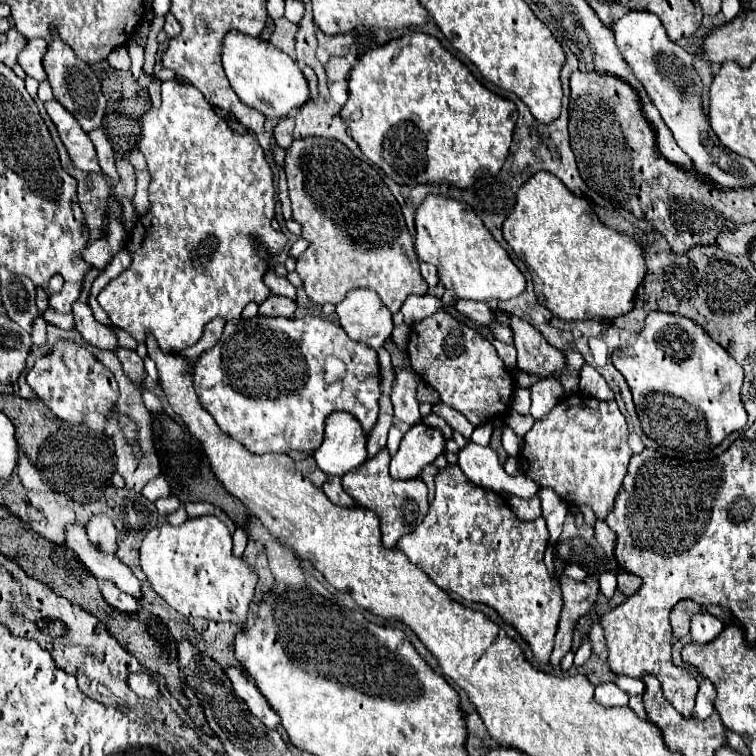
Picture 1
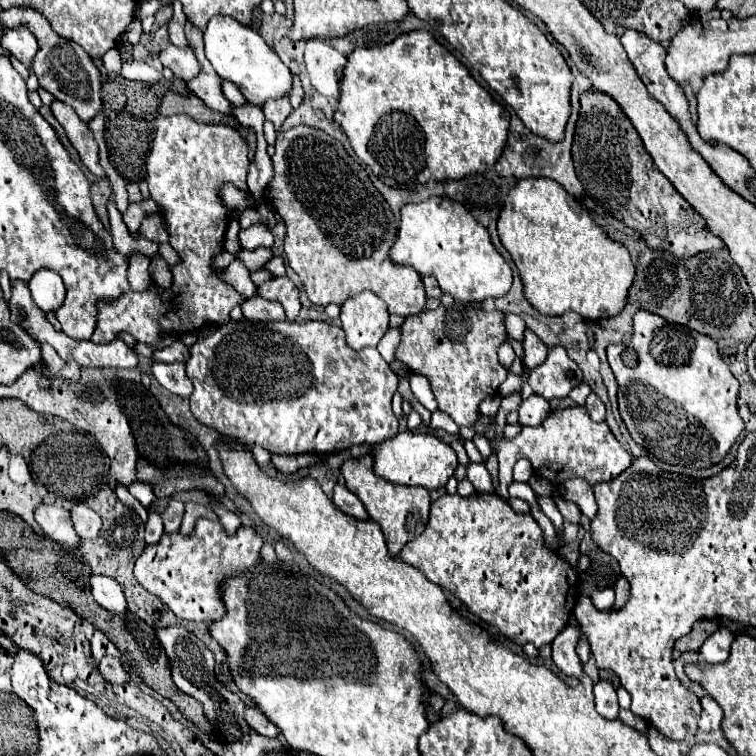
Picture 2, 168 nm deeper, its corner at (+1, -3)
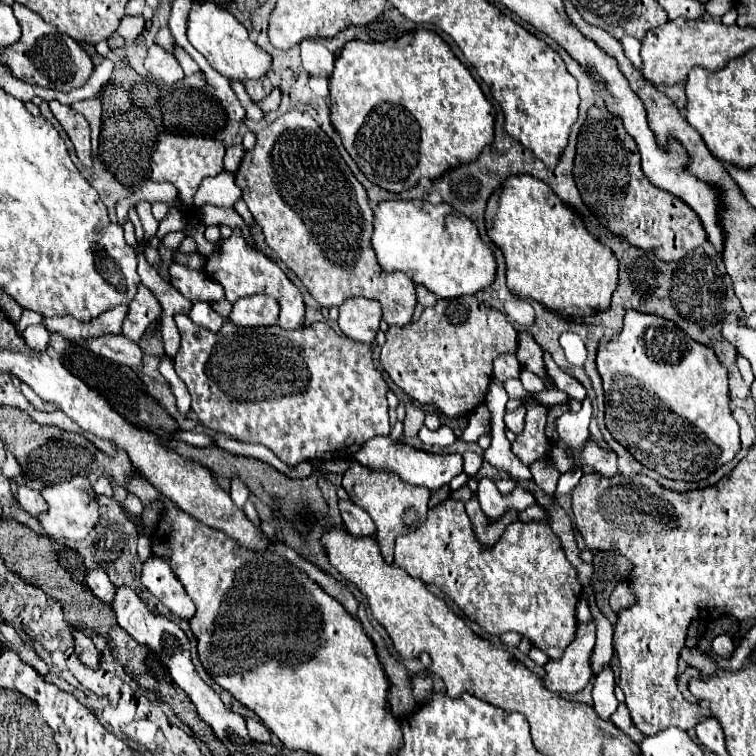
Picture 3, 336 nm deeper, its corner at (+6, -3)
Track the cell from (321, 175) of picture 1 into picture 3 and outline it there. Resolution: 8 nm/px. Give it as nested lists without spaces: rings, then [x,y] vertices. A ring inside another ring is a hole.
[[[289,111],[257,131],[257,143],[253,149],[245,151],[241,165],[235,171],[235,183],[241,187],[243,201],[251,215],[261,225],[267,245],[297,273],[319,305],[339,307],[345,299],[361,295],[383,305],[383,321],[389,325],[403,327],[411,321],[417,305],[415,283],[405,273],[381,271],[369,243],[373,233],[373,211],[365,187],[355,179],[335,143],[321,131],[313,117],[305,111]]]

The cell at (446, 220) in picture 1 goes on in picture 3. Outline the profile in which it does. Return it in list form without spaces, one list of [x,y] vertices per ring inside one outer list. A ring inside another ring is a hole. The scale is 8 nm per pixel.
[[[383,201],[377,207],[373,207],[373,235],[371,235],[371,247],[377,255],[377,261],[383,271],[401,271],[413,279],[413,283],[423,285],[431,293],[435,293],[439,299],[459,297],[459,295],[475,295],[477,291],[489,287],[495,279],[495,259],[491,249],[481,241],[477,227],[463,217],[461,213],[453,211],[447,203],[431,205],[429,201]]]

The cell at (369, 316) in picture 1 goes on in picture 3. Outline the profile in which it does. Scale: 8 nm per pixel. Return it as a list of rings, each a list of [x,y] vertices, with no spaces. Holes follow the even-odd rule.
[[[353,297],[339,307],[339,329],[353,341],[371,345],[381,323],[381,305],[373,299]]]

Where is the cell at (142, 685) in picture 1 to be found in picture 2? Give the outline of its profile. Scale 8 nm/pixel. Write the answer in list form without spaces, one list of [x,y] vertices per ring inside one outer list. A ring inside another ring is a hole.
[[[104,657],[100,661],[100,673],[106,681],[116,683],[116,685],[126,685],[130,681],[130,673],[122,667],[122,663],[114,657]]]

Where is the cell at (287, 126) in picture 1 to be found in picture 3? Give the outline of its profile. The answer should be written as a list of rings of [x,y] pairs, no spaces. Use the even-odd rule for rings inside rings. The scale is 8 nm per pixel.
[[[269,77],[247,79],[247,81],[243,81],[243,85],[245,85],[245,89],[247,89],[247,93],[249,93],[249,97],[251,97],[253,101],[259,101],[259,99],[267,97],[267,95],[271,93],[271,89],[273,89]]]

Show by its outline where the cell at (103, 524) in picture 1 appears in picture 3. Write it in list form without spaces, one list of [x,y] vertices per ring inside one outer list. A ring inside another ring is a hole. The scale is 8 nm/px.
[[[71,477],[61,483],[53,483],[41,489],[41,497],[47,503],[47,513],[41,513],[39,525],[43,533],[51,539],[73,539],[81,541],[85,539],[93,527],[99,521],[99,509],[97,509],[97,495],[93,491],[93,485],[89,483],[87,477]]]

